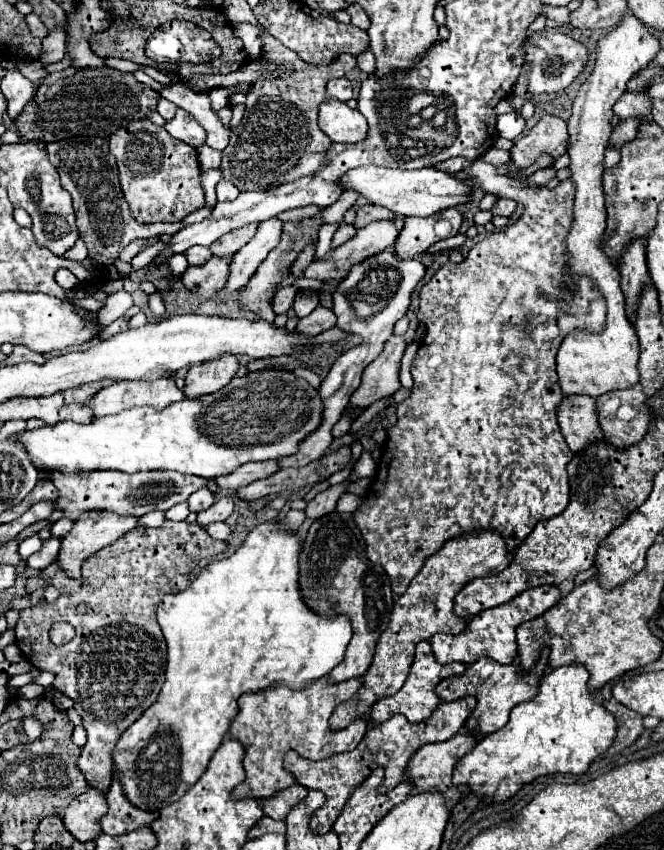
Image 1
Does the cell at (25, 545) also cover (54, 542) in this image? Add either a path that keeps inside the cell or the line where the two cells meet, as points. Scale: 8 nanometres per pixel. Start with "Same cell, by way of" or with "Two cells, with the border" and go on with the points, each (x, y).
Two cells, with the border (27, 560), (28, 557), (31, 557), (34, 553), (37, 553), (42, 548), (43, 543)

